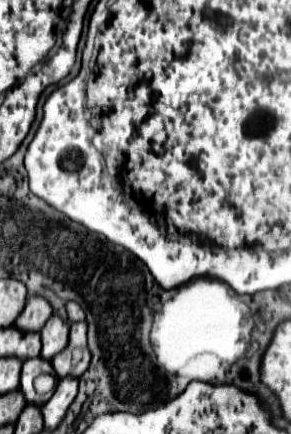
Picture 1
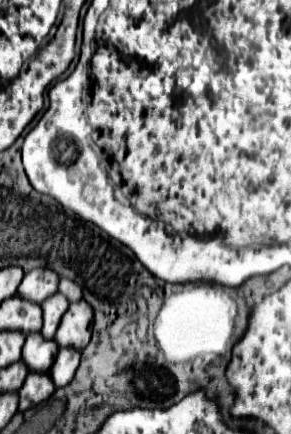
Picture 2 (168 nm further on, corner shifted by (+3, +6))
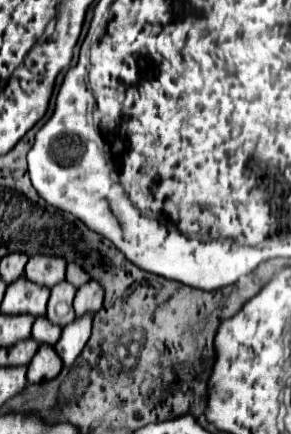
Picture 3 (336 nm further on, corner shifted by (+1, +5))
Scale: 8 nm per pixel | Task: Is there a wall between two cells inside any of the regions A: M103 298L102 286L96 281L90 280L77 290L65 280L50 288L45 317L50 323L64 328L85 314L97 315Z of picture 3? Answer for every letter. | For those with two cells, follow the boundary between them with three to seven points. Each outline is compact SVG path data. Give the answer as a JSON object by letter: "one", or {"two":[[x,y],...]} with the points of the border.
{"A":{"two":[[76,289],[72,302],[75,317]]}}

